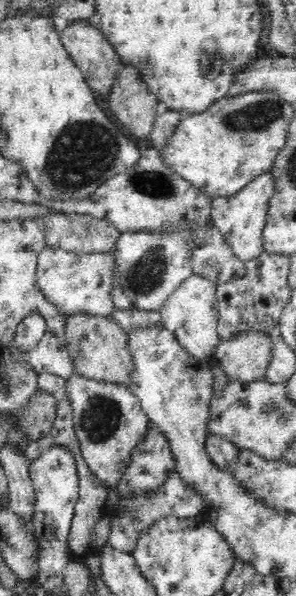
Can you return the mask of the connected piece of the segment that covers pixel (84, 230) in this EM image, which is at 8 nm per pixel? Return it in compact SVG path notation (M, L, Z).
M51 211L35 217L34 220L43 229L47 247L62 248L63 250L76 253L116 249L119 236L122 234L111 221L100 219L90 214Z

